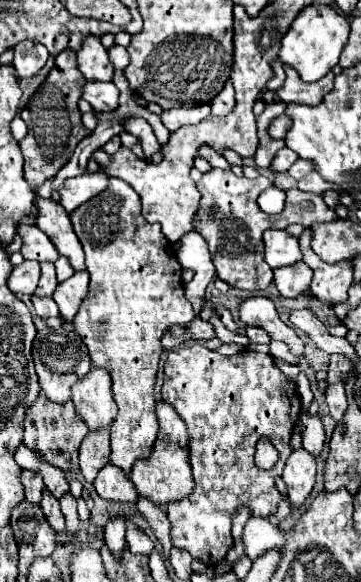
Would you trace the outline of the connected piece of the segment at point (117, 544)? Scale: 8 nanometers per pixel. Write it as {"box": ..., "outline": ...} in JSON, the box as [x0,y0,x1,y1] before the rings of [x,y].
{"box":[103,516,125,554],"outline":[[[111,516],[111,518],[107,520],[103,538],[107,540],[105,544],[107,544],[115,554],[119,554],[119,552],[125,548],[125,518],[123,518],[123,516]]]}

